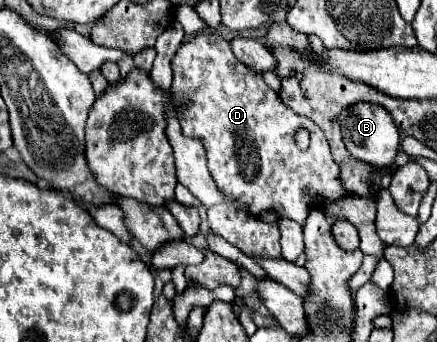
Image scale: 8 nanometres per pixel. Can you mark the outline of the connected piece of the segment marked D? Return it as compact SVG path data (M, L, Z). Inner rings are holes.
M221 34L189 38L179 46L171 66L171 94L179 104L187 102L187 108L179 112L181 130L203 142L211 178L229 200L237 200L237 208L251 210L251 216L273 210L277 218L291 218L303 226L309 212L317 208L317 196L323 198L323 206L351 196L341 184L321 128L285 106L253 68L235 58L231 44ZM301 126L311 132L307 150L299 150L293 140Z

